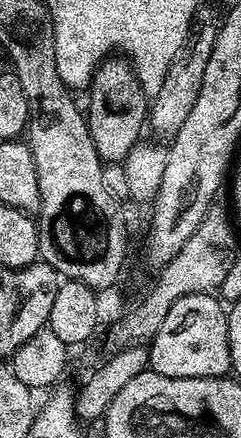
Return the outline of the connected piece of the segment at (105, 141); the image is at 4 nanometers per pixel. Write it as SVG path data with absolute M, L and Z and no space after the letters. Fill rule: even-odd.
M109 58L96 67L92 83L87 89L86 119L90 138L101 161L122 162L134 145L141 143L140 131L145 131L149 97L142 90L140 78L131 63L124 58ZM120 59L120 60L116 60Z

